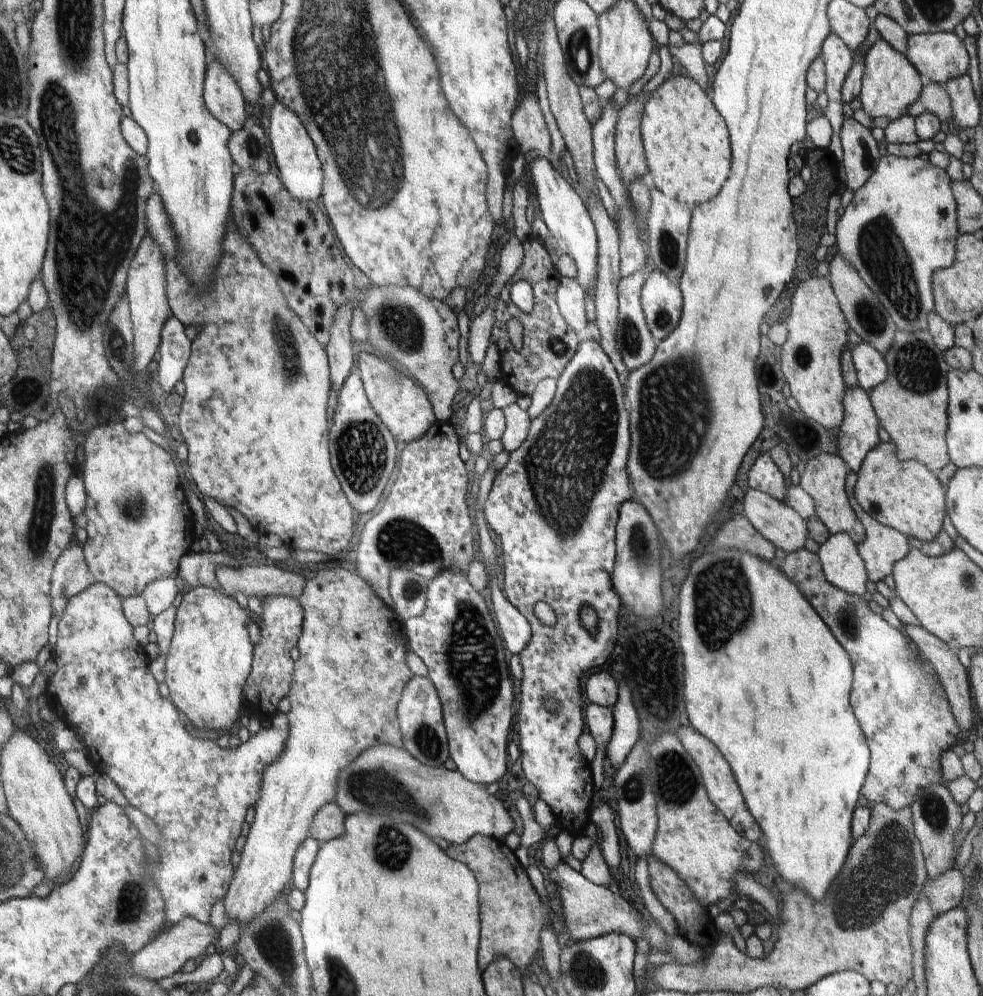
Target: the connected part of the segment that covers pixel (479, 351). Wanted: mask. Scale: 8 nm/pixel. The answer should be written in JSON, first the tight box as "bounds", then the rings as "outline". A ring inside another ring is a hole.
{"bounds":[467,306,495,364],"outline":[[[487,306],[479,316],[471,316],[467,338],[467,352],[475,364],[483,364],[491,344],[491,328],[495,322],[493,306]]]}

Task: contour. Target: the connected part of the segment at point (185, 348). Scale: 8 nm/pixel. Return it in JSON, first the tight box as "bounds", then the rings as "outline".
{"bounds":[159,318,191,392],"outline":[[[169,318],[161,330],[159,342],[159,386],[163,392],[171,392],[175,382],[183,378],[183,370],[189,362],[191,340],[185,336],[185,326],[177,318]]]}

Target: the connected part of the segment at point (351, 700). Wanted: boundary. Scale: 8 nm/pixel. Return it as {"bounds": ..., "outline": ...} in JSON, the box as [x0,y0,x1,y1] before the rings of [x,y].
{"bounds":[223,562,413,930],"outline":[[[333,562],[331,568],[317,570],[315,576],[307,580],[297,600],[303,610],[303,628],[297,642],[299,660],[295,662],[293,684],[287,694],[291,704],[287,714],[289,736],[281,758],[263,772],[259,800],[255,804],[255,820],[245,838],[241,862],[233,872],[223,898],[227,924],[235,922],[239,930],[259,918],[277,900],[285,884],[291,886],[293,856],[299,844],[309,836],[309,824],[313,822],[315,812],[335,800],[339,772],[345,770],[363,750],[371,750],[371,746],[403,746],[397,702],[413,674],[405,666],[403,658],[407,634],[399,614],[389,608],[361,576],[349,570],[349,566],[341,566],[337,562]]]}

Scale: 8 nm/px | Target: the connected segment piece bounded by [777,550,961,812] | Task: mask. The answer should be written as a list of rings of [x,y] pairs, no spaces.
[[[807,550],[779,554],[777,568],[795,582],[851,660],[851,708],[869,748],[869,770],[861,786],[863,798],[869,806],[887,804],[895,812],[909,808],[917,792],[941,784],[939,758],[961,740],[937,672],[921,652],[909,646],[909,638],[873,614],[863,598],[827,582],[817,554]]]

